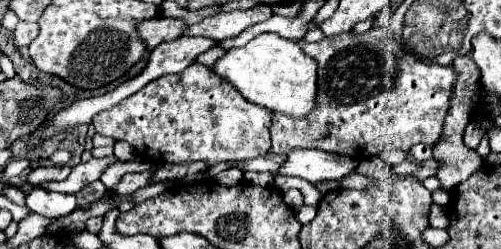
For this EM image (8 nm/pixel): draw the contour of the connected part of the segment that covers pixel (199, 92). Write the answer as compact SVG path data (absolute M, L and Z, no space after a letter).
M191 64L179 74L161 76L159 80L147 84L135 96L123 100L111 110L99 112L93 120L93 126L99 134L111 136L115 140L125 140L133 146L137 156L147 158L151 164L189 164L197 160L207 160L209 164L225 162L225 160L247 160L259 154L267 154L271 148L269 126L271 116L263 106L255 106L245 100L231 84L211 76L211 70L203 64Z

